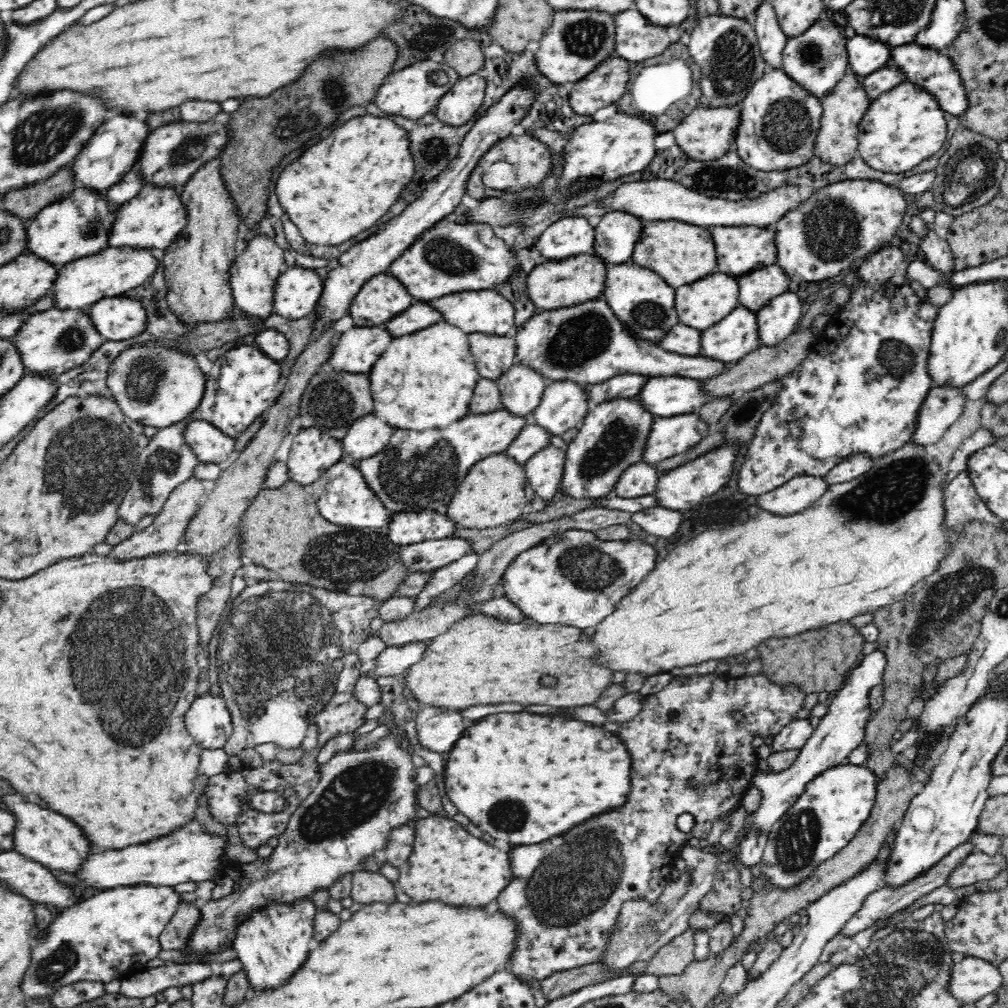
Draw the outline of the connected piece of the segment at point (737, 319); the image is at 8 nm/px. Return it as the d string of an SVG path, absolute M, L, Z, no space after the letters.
M738 305L726 318L702 331L700 354L732 363L760 347L758 313Z

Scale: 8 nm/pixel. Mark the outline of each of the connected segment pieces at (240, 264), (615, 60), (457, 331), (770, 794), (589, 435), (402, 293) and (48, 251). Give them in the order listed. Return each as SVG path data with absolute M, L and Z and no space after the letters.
M264 234L250 240L242 254L238 254L231 268L232 294L245 317L264 321L275 313L275 288L283 274L280 266L284 266L284 262L287 262L285 250Z
M612 56L600 63L583 81L572 84L568 101L578 115L592 116L598 110L618 102L630 80L631 61Z
M446 322L434 324L416 334L396 338L396 342L388 346L388 352L382 354L382 358L376 362L376 366L372 368L372 392L376 398L374 414L392 428L408 428L408 430L446 428L468 414L478 378L480 374L476 370L470 352L468 334L462 328L456 328Z
M874 652L863 656L859 666L851 672L849 680L838 692L831 695L828 703L828 712L821 718L819 725L813 730L811 737L800 749L800 755L794 765L779 773L758 772L753 778L753 786L758 788L761 794L760 804L753 813L748 813L742 822L742 828L734 840L736 848L740 850L740 844L750 834L769 834L770 828L778 822L782 815L798 800L804 792L806 783L816 775L828 768L841 765L865 738L865 726L870 712L868 692L874 686L882 684L883 671L886 666L886 657L880 652Z
M636 397L604 399L593 406L565 452L561 494L574 498L596 498L614 493L622 474L644 459L655 418L642 399Z
M381 273L361 287L348 310L354 326L380 326L408 310L412 302L412 296L396 276Z
M76 186L64 199L52 202L29 221L27 251L54 264L66 264L99 253L110 247L112 230L121 206L111 202L105 191Z

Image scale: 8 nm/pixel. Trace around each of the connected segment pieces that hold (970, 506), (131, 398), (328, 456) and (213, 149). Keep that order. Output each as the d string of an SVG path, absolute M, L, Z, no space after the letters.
M966 468L954 476L945 488L947 522L950 526L964 526L970 520L980 520L1000 528L1004 519L998 517L976 492L970 469Z
M152 340L124 350L109 365L107 390L124 417L144 426L161 429L177 424L199 408L205 391L205 380L206 374L200 370L194 356L178 354Z
M317 428L300 429L292 438L286 461L290 481L308 488L329 466L344 460L341 441Z
M222 111L220 114L209 118L207 121L174 122L156 128L144 146L144 154L140 157L142 173L147 183L156 185L170 185L180 188L187 181L201 170L208 162L221 158L225 147L231 140L232 113Z

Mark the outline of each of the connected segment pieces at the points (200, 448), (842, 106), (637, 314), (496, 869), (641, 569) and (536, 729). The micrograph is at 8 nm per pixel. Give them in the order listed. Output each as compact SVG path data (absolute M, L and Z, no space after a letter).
M201 419L188 425L186 440L200 462L214 462L214 464L226 462L236 452L238 444L238 440L232 435Z
M849 68L835 88L822 96L822 101L822 126L820 126L815 156L820 157L823 162L830 162L835 166L844 166L859 155L858 126L866 116L872 100L866 93L862 78Z
M632 260L620 264L608 264L607 286L604 297L614 309L614 314L632 334L646 342L660 345L672 326L680 323L676 310L676 289L669 286L658 274L640 266Z
M426 816L416 821L416 842L414 852L400 866L400 878L396 884L398 891L406 892L418 902L440 898L452 904L488 904L508 886L512 880L510 854L502 852L498 846L490 846L482 838L472 836L462 824L440 818Z
M566 530L561 534L548 536L538 545L518 554L504 572L504 596L516 603L524 617L540 625L570 624L580 629L599 626L608 616L616 613L619 602L632 594L644 578L658 564L658 550L641 538L604 541L590 531Z
M500 712L500 714L490 714L484 720L480 720L478 724L470 726L466 732L456 741L454 749L449 752L449 762L446 764L446 794L448 798L452 798L455 806L462 814L466 814L476 826L480 826L484 832L492 834L494 838L504 838L510 844L540 844L552 836L558 834L566 834L568 830L580 826L582 822L596 818L600 814L612 812L612 810L620 810L626 806L632 784L630 784L630 774L632 774L632 756L628 748L624 746L624 742L620 740L618 734L602 728L602 726L594 726L590 722L582 722L582 720L566 720L562 716L552 716L552 714L530 714L530 712Z

